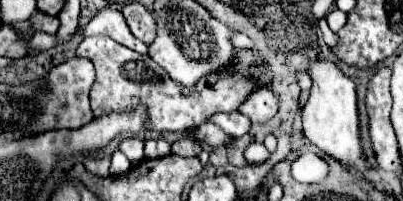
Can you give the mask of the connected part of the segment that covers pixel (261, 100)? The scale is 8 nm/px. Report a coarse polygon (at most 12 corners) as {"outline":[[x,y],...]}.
{"outline":[[257,86],[237,110],[251,124],[267,124],[279,112],[271,86]]}

